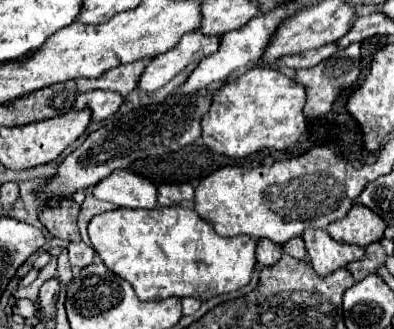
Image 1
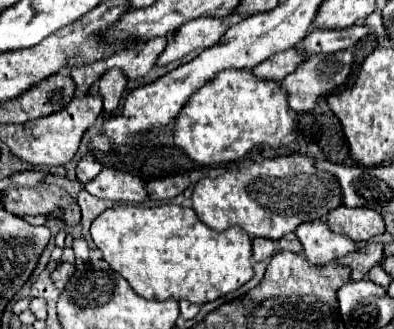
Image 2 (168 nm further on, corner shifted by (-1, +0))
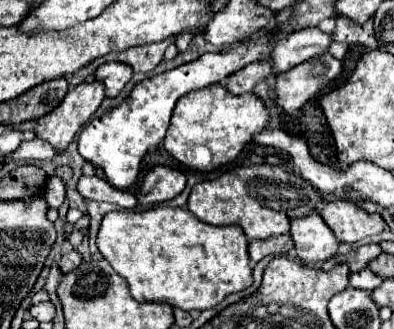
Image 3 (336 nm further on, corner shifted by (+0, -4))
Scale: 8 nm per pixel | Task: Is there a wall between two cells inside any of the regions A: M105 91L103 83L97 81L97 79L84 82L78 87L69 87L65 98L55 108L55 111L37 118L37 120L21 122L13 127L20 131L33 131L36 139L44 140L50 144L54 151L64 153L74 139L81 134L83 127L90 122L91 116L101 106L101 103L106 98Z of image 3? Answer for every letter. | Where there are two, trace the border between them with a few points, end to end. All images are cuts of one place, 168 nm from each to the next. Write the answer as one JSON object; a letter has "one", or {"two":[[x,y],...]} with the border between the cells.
{"A":"one"}

